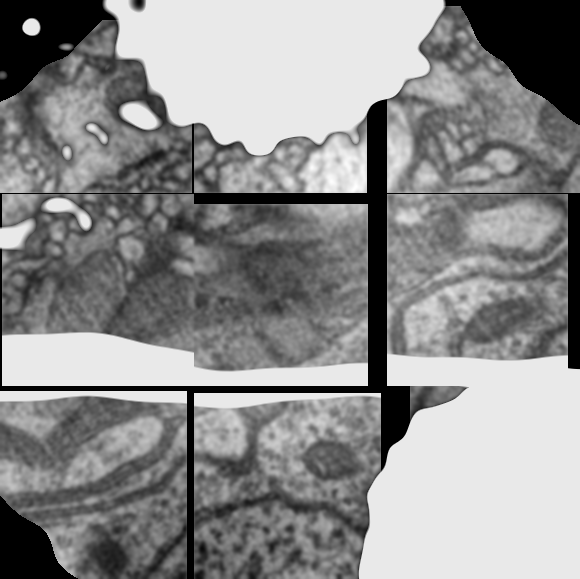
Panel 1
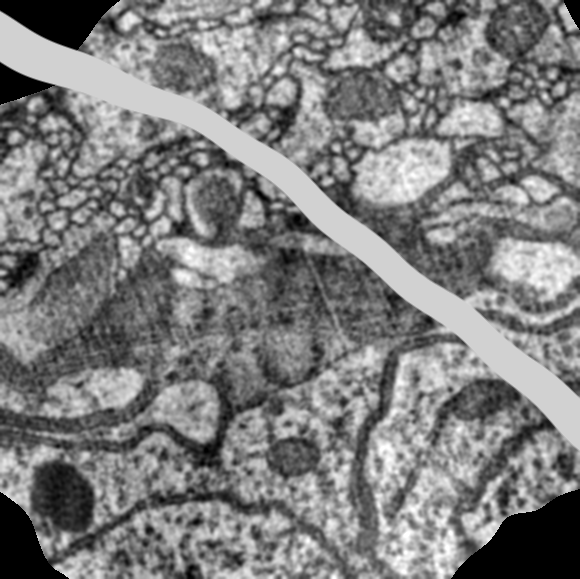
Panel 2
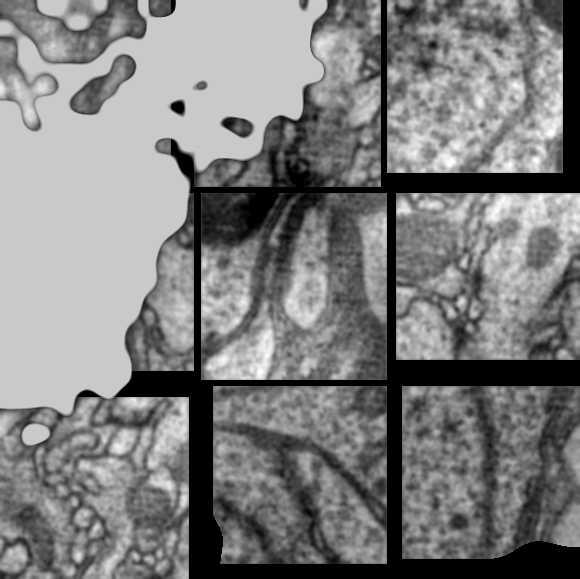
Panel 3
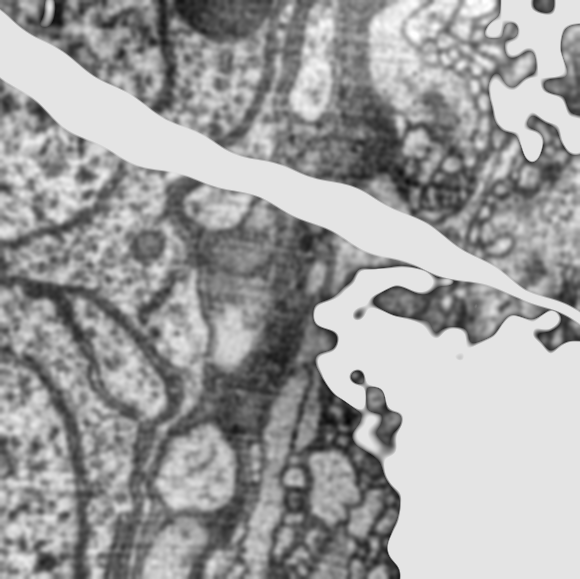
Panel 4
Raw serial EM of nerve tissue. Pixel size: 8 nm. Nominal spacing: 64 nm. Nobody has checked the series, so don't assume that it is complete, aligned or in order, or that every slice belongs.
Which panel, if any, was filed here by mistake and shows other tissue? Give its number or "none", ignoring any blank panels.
none

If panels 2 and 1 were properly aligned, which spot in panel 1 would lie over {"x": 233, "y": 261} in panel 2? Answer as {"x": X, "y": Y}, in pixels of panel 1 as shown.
{"x": 214, "y": 256}

